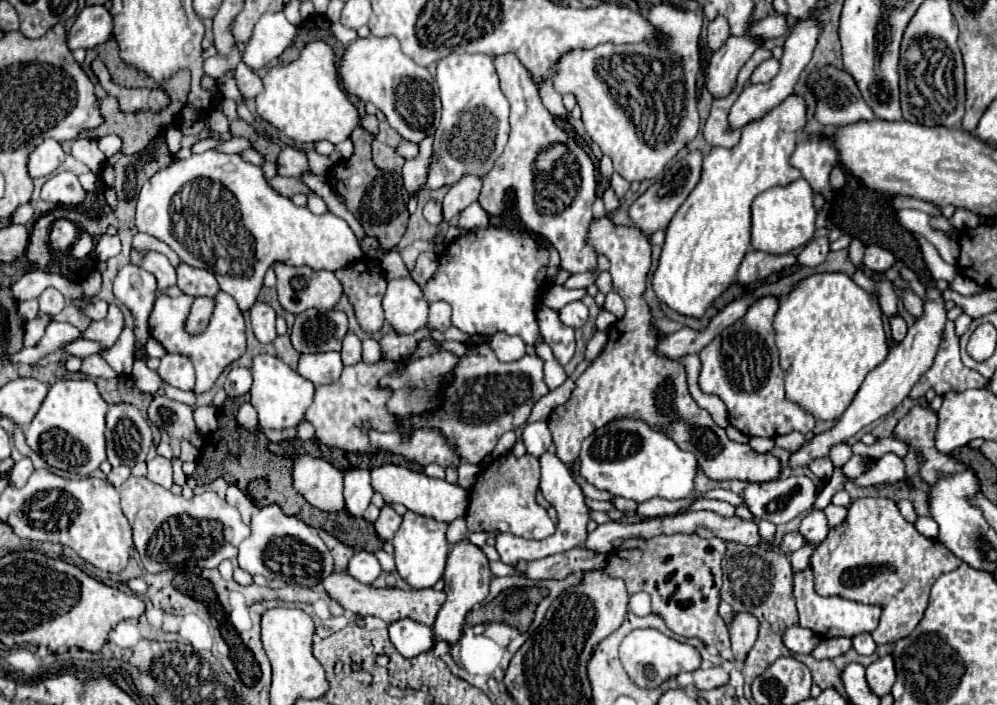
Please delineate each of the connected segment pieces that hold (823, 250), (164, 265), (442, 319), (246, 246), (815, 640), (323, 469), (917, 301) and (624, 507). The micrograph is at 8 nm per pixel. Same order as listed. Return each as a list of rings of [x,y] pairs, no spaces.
[[[816,237],[810,241],[810,245],[806,245],[800,255],[798,255],[798,263],[804,267],[818,267],[826,255],[828,255],[828,237]]]
[[[134,249],[130,251],[130,261],[146,271],[150,271],[158,279],[158,289],[164,291],[172,285],[176,285],[176,271],[166,259],[166,255],[158,251],[146,251],[146,249]]]
[[[444,301],[430,303],[428,327],[436,329],[436,331],[446,331],[450,327],[450,313],[452,313],[452,307],[448,303],[444,303]]]
[[[216,151],[174,161],[170,167],[160,169],[154,177],[150,177],[138,195],[136,227],[138,231],[154,235],[166,243],[178,253],[182,263],[192,263],[198,269],[212,271],[220,289],[236,299],[240,311],[246,311],[254,305],[262,289],[264,273],[272,263],[280,261],[294,267],[306,265],[316,271],[338,271],[364,259],[364,251],[344,219],[332,217],[332,213],[314,215],[308,211],[308,207],[296,207],[290,199],[278,195],[268,185],[258,165],[246,163],[240,159],[240,155],[224,155]]]
[[[792,625],[784,631],[782,643],[792,653],[812,653],[812,649],[820,643],[820,637],[816,637],[810,629],[804,629],[800,625]]]
[[[294,455],[292,457],[292,485],[312,507],[322,511],[344,509],[344,479],[332,463],[312,457]]]
[[[904,289],[902,303],[904,303],[908,313],[912,313],[914,317],[920,317],[920,313],[922,313],[922,299],[912,289]]]
[[[612,497],[610,503],[618,511],[624,511],[624,513],[634,513],[634,509],[636,509],[636,501],[630,501],[630,499],[624,499],[624,497]]]

